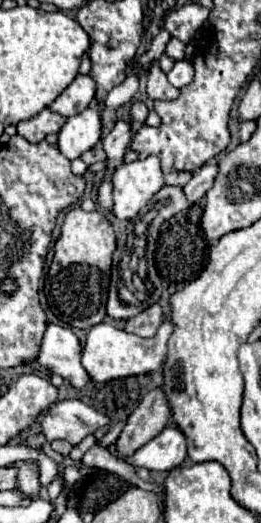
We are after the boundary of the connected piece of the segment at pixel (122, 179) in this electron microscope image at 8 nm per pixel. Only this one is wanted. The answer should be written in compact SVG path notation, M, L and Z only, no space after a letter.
M150 155L134 163L122 163L112 175L114 215L118 219L132 219L138 211L164 187L160 159Z

